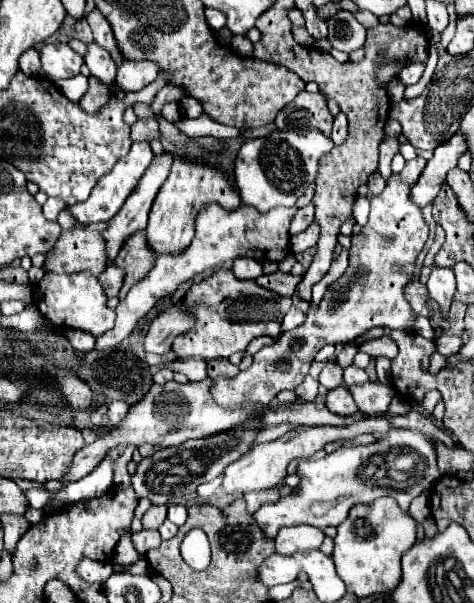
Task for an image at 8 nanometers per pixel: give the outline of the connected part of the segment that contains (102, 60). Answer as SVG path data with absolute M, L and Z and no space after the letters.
M89 44L87 46L87 54L85 54L85 64L91 70L91 76L97 78L101 84L105 84L111 94L115 88L115 74L117 74L117 66L113 62L113 58L109 56L109 52L105 48L101 48L99 44Z

